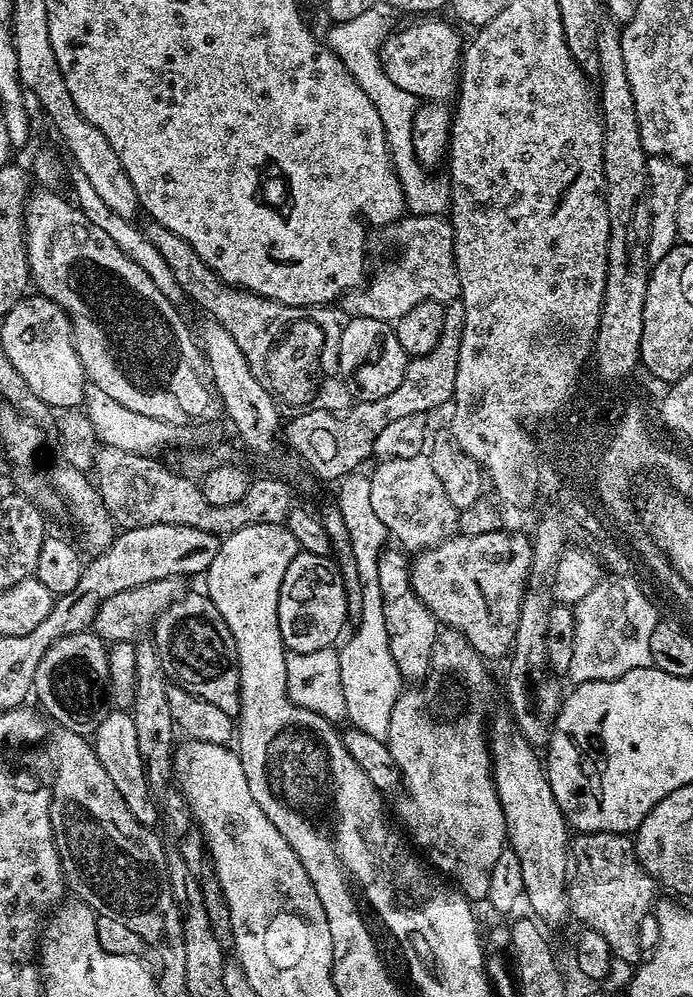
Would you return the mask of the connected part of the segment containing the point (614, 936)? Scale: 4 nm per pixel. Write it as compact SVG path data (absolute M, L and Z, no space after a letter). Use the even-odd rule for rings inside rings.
M585 832L576 834L570 840L570 871L568 874L568 910L573 917L577 916L581 920L580 924L585 928L597 931L606 938L606 943L612 952L613 957L617 961L625 960L626 963L636 966L641 963L642 955L640 956L640 936L636 931L640 928L640 923L644 920L644 915L653 911L654 905L657 903L656 888L658 889L657 881L652 879L652 875L640 865L640 860L636 857L636 845L631 835L622 832Z

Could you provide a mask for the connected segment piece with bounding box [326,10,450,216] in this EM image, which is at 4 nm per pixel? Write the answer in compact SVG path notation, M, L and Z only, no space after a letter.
M373 10L354 18L354 22L333 24L326 43L328 49L340 59L342 66L350 70L358 86L366 90L366 98L374 102L374 110L378 110L378 118L382 118L388 151L392 154L392 167L404 191L407 211L414 216L444 216L450 208L449 185L443 179L435 180L414 154L412 123L416 117L418 101L415 96L406 94L406 90L398 90L398 86L390 82L384 72L384 63L380 60L380 49L384 47L384 41L389 35L387 18L380 10Z

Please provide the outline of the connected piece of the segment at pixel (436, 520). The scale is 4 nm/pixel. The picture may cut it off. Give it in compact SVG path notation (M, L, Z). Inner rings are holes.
M427 455L382 460L375 466L377 468L370 472L370 503L374 505L382 526L386 526L389 537L393 541L397 540L395 543L401 549L412 554L419 554L424 549L438 546L443 540L457 535L460 512L454 506L454 502L450 502L442 482L438 482L438 474L434 474L434 466L429 462Z

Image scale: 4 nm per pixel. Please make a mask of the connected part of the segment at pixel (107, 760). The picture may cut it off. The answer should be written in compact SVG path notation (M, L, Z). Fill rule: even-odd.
M112 710L108 717L98 726L94 737L94 747L98 762L102 762L102 770L110 774L110 782L114 782L114 790L122 794L122 802L134 814L134 818L141 826L149 830L155 829L161 819L157 801L153 799L146 782L146 770L142 762L142 754L138 754L138 733L134 730L131 711Z

